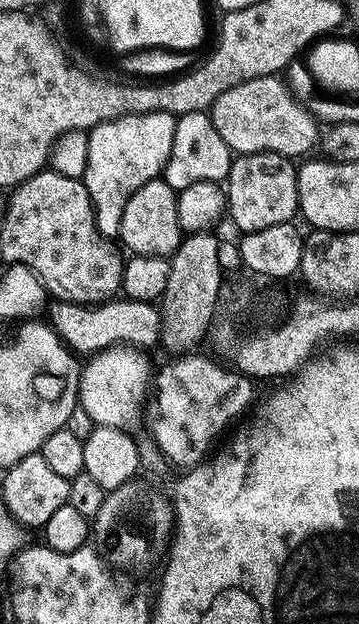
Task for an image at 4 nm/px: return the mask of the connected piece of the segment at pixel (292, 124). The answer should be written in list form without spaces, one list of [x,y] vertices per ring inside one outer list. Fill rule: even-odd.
[[[280,75],[260,76],[227,90],[227,94],[214,102],[211,115],[219,138],[227,142],[234,154],[278,152],[281,156],[298,158],[309,154],[304,152],[316,149],[319,144],[318,117],[313,117],[305,107]]]

